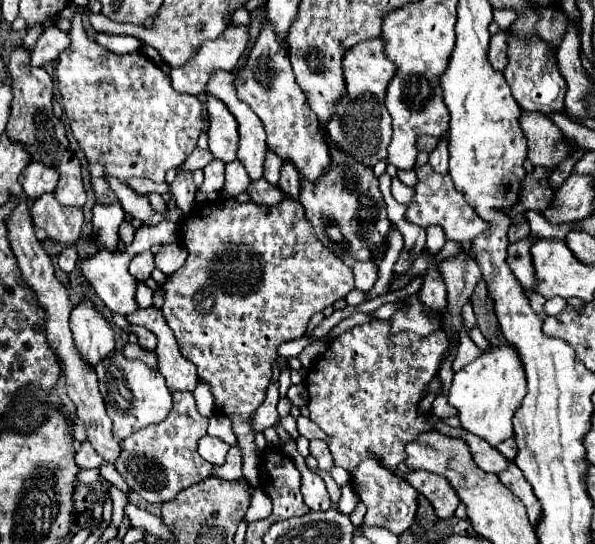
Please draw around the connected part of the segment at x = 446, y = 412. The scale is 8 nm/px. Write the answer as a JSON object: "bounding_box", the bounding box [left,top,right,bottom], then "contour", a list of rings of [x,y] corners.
{"bounding_box":[433,395,457,419],"contour":[[[439,395],[435,401],[433,401],[433,413],[441,419],[447,419],[447,417],[453,417],[457,415],[455,409],[451,409],[451,405],[447,403],[447,397],[445,395]]]}

